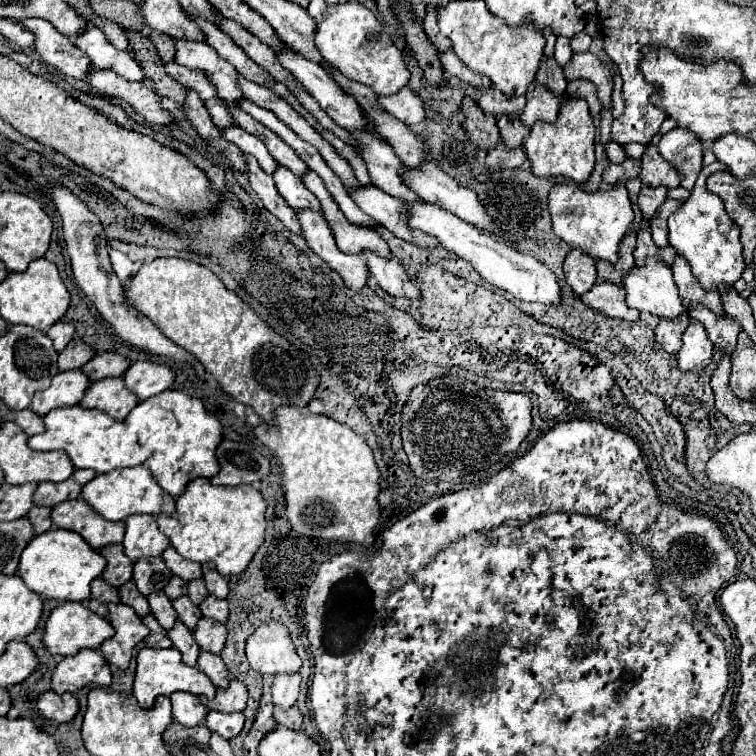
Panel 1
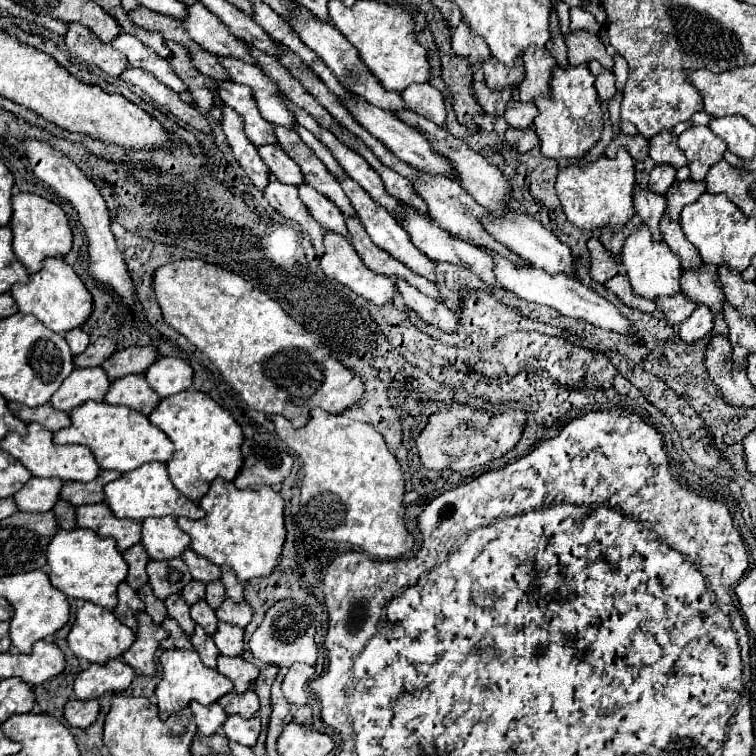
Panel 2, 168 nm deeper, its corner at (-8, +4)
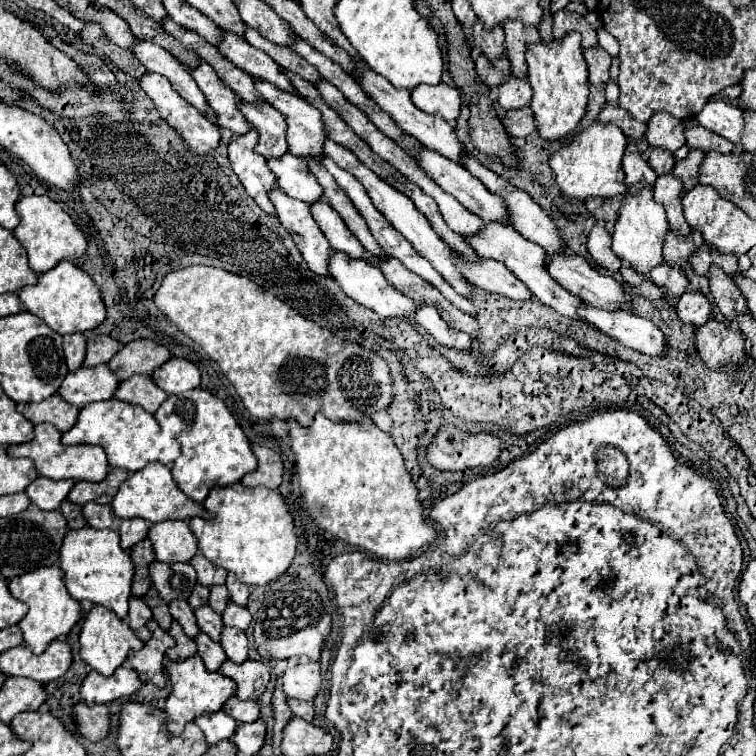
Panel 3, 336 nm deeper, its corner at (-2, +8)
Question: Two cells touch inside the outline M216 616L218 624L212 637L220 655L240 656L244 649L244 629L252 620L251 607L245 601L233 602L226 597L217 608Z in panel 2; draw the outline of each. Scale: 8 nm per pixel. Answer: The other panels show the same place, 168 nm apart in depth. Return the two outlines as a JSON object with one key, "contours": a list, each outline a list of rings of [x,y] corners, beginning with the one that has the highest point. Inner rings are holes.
{"contours":[[[[226,597],[217,608],[216,616],[218,621],[225,621],[245,629],[252,620],[252,610],[247,602],[233,602]]],[[[218,621],[216,632],[213,633],[212,637],[220,655],[234,657],[243,653],[243,628],[225,621]]]]}

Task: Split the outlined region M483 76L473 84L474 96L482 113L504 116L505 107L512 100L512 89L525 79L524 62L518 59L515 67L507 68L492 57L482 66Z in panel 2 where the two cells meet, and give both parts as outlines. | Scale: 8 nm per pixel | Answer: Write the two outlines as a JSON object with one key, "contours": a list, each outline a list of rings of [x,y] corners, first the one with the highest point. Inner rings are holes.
{"contours":[[[[492,57],[482,66],[482,70],[482,77],[490,91],[498,91],[505,88],[513,89],[519,86],[525,79],[524,62],[522,59],[518,59],[515,67],[507,68],[499,60]]],[[[483,77],[475,80],[473,84],[474,96],[482,113],[493,116],[504,116],[505,107],[509,100],[512,100],[512,89],[501,89],[498,91],[490,91]]]]}

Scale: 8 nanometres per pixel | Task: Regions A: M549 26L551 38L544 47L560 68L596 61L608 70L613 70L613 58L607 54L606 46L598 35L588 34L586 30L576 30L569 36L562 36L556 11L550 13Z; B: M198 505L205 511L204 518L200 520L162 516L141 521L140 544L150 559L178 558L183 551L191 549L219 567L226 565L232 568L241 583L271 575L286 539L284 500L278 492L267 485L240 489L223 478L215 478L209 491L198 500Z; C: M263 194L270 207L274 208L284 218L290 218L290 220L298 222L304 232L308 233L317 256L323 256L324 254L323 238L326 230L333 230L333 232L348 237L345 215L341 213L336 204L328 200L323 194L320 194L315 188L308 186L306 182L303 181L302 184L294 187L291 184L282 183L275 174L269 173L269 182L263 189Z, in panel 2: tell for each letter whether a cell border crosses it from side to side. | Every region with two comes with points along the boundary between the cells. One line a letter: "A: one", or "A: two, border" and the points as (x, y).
A: two, border (564, 37), (567, 51), (569, 64)
B: two, border (176, 519), (178, 527), (188, 535), (190, 548)
C: two, border (297, 187), (297, 195), (306, 210), (326, 229)

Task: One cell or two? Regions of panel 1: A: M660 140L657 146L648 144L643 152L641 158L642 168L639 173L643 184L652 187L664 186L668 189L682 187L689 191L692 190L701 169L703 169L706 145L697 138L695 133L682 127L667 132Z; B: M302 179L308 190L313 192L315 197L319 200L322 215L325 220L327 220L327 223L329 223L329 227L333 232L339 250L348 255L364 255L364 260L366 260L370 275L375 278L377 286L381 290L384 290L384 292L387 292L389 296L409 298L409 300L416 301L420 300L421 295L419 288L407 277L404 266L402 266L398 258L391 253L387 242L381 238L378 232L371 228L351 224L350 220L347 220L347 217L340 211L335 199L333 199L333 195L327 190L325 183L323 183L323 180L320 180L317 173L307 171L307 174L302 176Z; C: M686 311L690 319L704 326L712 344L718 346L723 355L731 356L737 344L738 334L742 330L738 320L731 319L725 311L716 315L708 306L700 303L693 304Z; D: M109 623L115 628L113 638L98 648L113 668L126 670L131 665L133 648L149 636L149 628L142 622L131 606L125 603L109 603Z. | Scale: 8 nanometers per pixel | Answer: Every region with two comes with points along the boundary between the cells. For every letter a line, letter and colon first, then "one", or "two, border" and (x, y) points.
A: two, border (656, 146), (658, 153), (678, 173), (680, 186)
B: two, border (364, 254), (367, 250), (373, 251), (386, 259), (390, 258), (393, 254)
C: one
D: one

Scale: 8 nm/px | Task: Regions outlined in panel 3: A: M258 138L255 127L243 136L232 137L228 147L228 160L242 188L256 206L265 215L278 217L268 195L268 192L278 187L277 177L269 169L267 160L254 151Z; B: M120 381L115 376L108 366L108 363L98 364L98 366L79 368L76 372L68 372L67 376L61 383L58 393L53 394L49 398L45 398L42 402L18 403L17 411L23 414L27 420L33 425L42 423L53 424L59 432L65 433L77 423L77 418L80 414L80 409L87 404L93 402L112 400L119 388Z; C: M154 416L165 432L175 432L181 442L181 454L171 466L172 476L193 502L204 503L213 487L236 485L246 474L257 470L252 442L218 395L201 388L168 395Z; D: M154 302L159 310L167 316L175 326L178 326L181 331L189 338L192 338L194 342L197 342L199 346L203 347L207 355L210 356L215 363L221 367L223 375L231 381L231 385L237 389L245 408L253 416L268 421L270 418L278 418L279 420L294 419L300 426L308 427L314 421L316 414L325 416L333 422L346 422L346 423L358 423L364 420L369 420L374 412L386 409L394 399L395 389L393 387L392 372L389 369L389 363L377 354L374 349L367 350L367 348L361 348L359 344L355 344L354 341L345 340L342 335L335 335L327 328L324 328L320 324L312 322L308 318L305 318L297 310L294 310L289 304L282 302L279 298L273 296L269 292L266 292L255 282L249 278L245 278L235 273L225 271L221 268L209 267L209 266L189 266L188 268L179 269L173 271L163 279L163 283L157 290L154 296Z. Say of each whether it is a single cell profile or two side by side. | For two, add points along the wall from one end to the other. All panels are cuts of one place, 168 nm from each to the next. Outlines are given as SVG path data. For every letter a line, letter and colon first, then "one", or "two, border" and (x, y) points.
A: one
B: two, border (58, 392), (67, 401), (80, 408)
C: one
D: one

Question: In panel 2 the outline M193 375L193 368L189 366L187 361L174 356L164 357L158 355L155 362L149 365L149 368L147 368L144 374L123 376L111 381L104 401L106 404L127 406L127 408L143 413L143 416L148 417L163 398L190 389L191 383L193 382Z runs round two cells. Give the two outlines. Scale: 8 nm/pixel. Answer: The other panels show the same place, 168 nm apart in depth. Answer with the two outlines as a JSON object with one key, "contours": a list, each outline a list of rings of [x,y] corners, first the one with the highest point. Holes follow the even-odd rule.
{"contours":[[[[161,355],[144,372],[145,381],[162,399],[190,389],[193,375],[193,368],[187,361]]],[[[144,374],[123,376],[111,381],[104,397],[106,404],[127,406],[133,411],[143,413],[145,417],[153,412],[161,400],[145,381]]]]}

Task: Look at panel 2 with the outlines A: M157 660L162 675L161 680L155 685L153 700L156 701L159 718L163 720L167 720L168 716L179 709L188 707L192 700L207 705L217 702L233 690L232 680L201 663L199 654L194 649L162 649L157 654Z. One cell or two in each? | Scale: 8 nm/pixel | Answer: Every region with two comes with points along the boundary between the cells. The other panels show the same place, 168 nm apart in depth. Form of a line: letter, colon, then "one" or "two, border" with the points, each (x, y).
A: one

